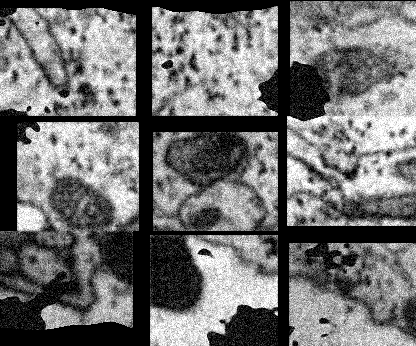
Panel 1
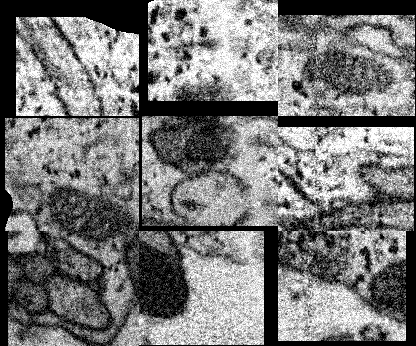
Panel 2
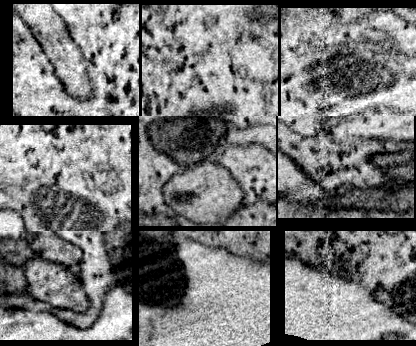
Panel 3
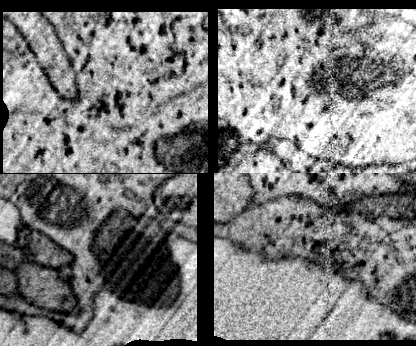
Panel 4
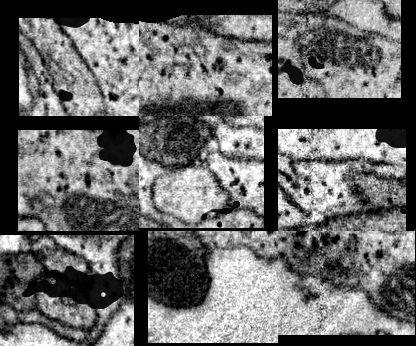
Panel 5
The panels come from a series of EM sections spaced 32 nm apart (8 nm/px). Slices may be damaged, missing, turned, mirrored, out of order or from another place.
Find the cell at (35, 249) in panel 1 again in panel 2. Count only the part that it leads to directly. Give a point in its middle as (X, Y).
(68, 298)

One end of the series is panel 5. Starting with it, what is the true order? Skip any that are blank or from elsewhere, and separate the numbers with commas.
5, 2, 3, 4, 1

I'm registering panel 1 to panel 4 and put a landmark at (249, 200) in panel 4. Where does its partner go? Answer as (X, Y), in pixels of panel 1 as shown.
(257, 223)

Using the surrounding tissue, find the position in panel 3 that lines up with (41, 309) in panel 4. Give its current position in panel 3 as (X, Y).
(46, 303)

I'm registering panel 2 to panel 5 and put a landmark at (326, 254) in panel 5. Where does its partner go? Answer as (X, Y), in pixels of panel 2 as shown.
(314, 252)

